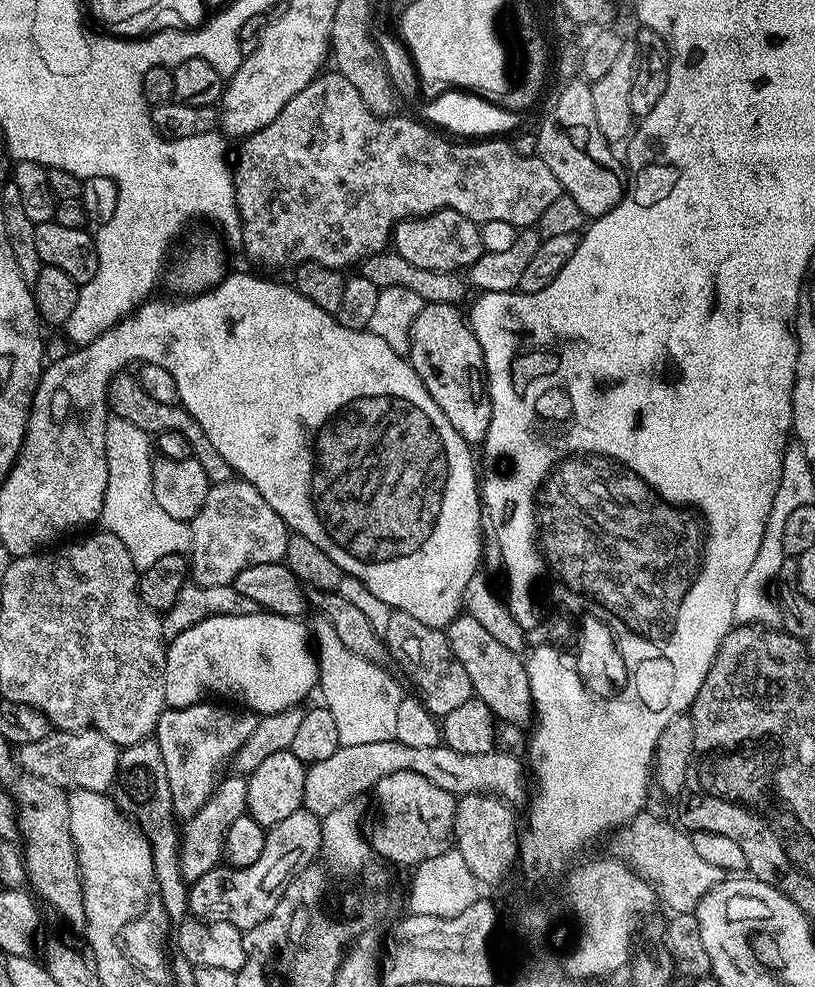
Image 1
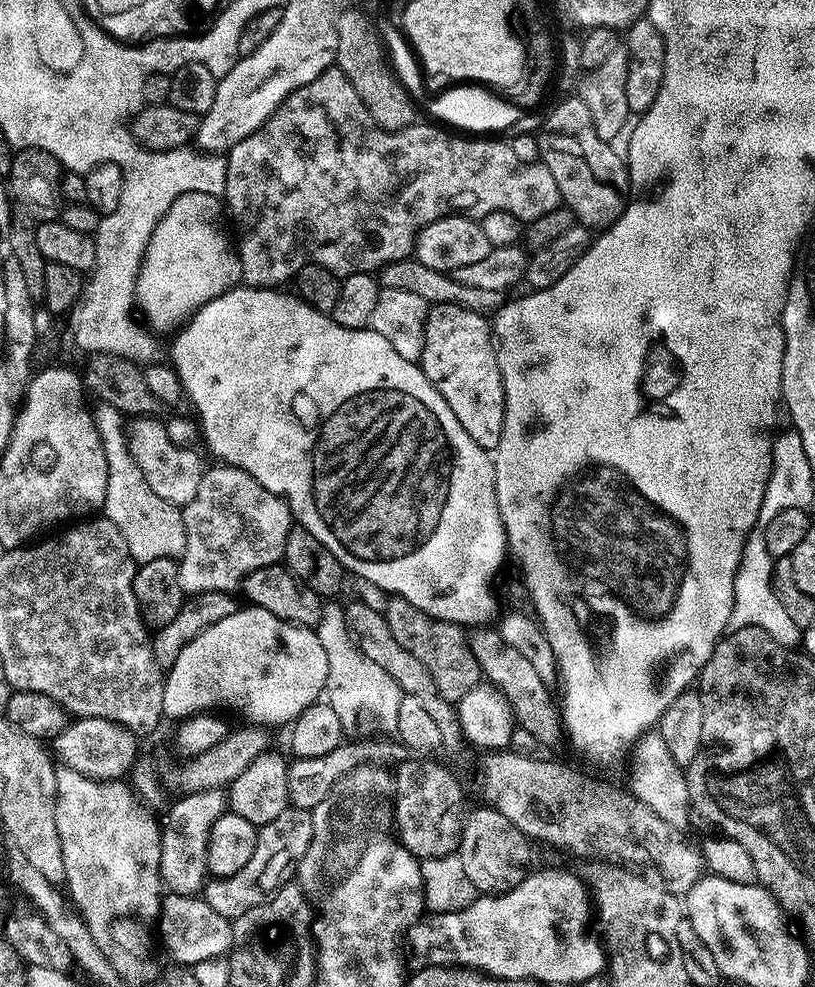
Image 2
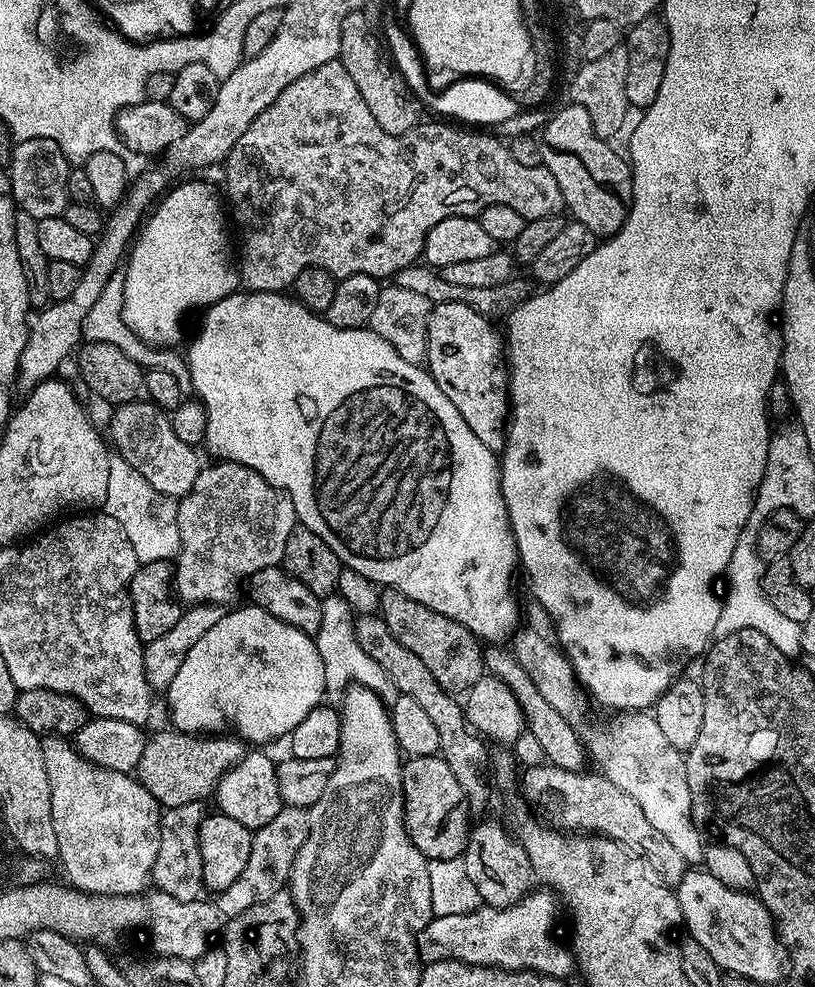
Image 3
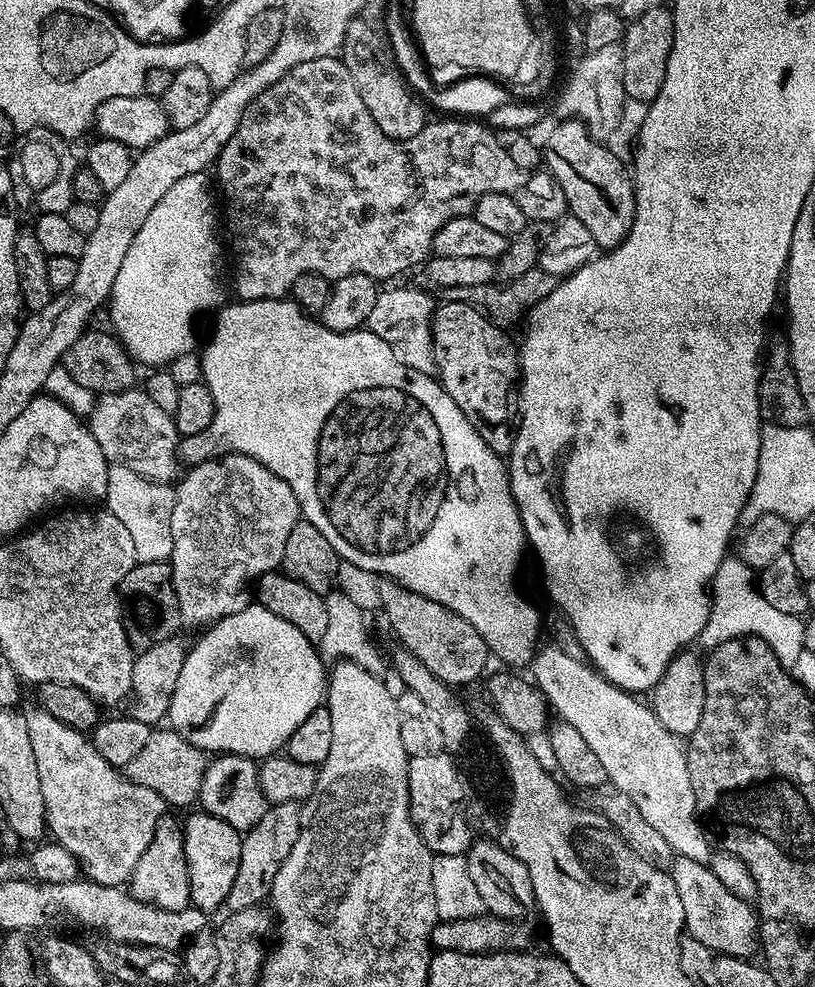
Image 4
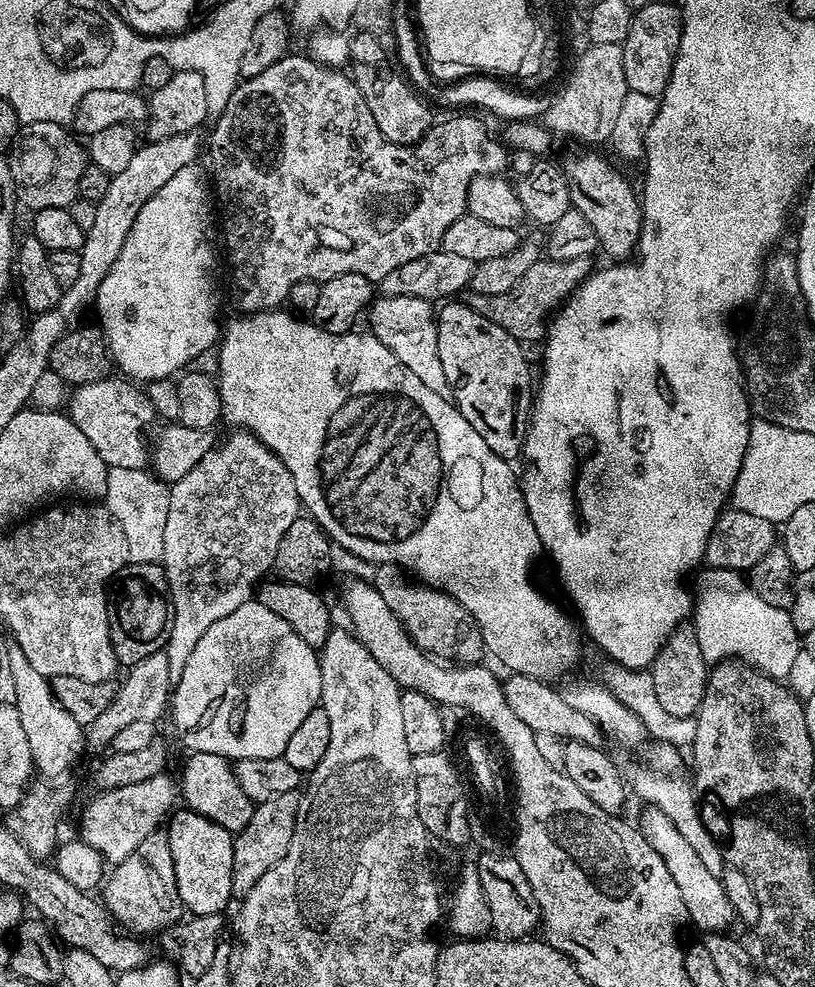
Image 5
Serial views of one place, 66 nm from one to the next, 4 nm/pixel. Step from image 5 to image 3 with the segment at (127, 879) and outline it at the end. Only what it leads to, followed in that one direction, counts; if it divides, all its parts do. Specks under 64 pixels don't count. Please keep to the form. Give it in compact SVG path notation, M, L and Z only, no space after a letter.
M199 801L165 809L160 815L158 855L152 867L151 883L178 902L194 902L205 891L199 830L204 810Z

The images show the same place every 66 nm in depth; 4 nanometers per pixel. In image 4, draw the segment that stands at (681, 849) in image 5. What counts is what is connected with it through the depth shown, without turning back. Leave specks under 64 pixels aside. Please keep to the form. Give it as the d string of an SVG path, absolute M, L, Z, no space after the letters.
M677 855L671 864L670 875L674 886L678 886L678 898L682 898L687 935L698 938L702 946L721 956L751 957L752 947L758 944L757 909L749 901L734 898L734 894L730 894L730 890L726 890L726 886L714 878L709 865L699 864L681 855Z

